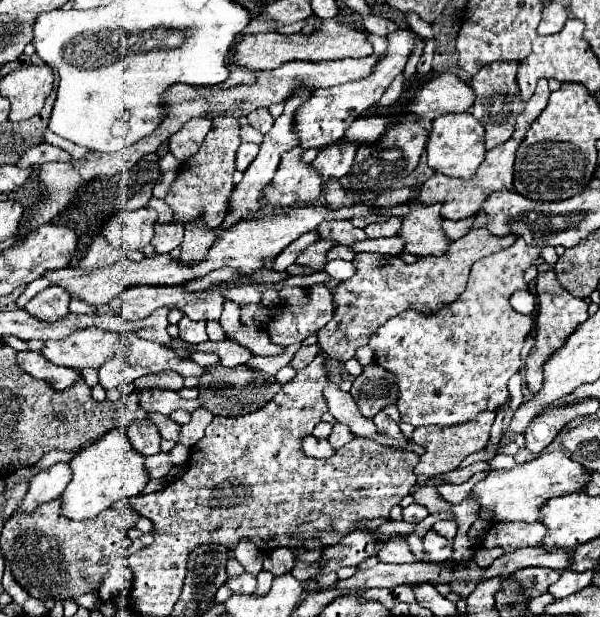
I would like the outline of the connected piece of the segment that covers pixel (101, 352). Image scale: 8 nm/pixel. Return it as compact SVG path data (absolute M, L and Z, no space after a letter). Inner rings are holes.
M95 327L79 329L59 341L45 341L41 349L41 355L47 361L71 369L99 369L113 353L127 355L127 339L123 339L123 335L105 333Z

